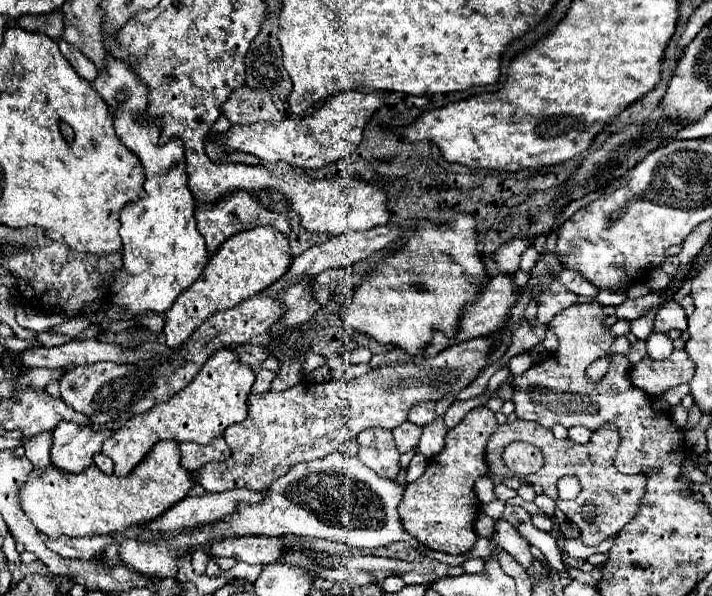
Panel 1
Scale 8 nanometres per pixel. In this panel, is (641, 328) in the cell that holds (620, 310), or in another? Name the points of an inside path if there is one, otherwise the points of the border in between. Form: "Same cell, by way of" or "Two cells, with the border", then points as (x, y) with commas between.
Two cells, with the border (630, 322), (635, 321), (635, 319), (639, 319), (639, 317), (642, 317), (643, 315), (645, 315), (645, 313), (648, 313), (653, 309), (656, 310)

